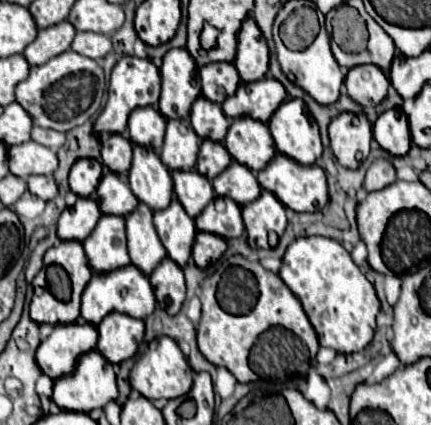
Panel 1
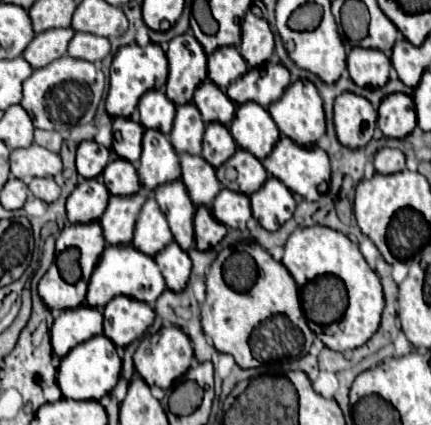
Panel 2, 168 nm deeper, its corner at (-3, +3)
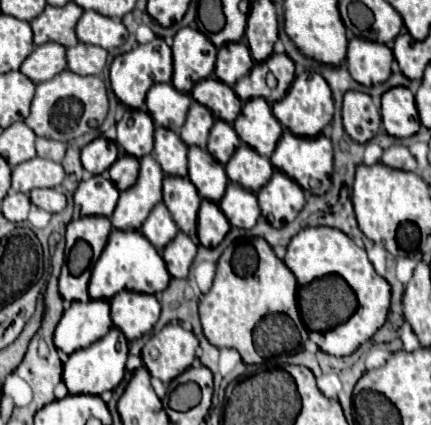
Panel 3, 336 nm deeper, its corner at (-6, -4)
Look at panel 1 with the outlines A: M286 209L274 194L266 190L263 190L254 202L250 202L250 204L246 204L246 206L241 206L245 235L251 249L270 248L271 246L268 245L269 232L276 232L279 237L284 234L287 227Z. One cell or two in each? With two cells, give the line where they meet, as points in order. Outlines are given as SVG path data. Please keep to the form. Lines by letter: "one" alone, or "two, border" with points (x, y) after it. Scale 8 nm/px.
A: one

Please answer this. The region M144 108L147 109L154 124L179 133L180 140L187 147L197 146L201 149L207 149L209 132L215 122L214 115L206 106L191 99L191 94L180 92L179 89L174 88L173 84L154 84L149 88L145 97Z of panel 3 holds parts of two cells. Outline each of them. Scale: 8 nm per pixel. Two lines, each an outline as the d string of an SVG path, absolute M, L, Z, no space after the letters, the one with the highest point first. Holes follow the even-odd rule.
M154 84L145 97L147 109L154 124L179 133L191 107L191 94L180 92L173 84Z
M191 99L191 107L187 112L187 119L179 130L179 138L187 147L197 146L207 149L210 129L215 119L212 112L196 100Z

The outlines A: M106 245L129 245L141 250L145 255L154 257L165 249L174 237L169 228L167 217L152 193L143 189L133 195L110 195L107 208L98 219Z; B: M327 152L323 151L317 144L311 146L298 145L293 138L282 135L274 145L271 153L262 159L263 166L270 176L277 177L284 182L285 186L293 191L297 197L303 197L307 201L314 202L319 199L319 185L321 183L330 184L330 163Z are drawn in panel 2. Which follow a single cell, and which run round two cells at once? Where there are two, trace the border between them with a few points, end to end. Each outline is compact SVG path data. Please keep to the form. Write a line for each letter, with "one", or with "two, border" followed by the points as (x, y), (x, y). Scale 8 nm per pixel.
A: two, border (147, 193), (134, 222), (132, 243)
B: one

